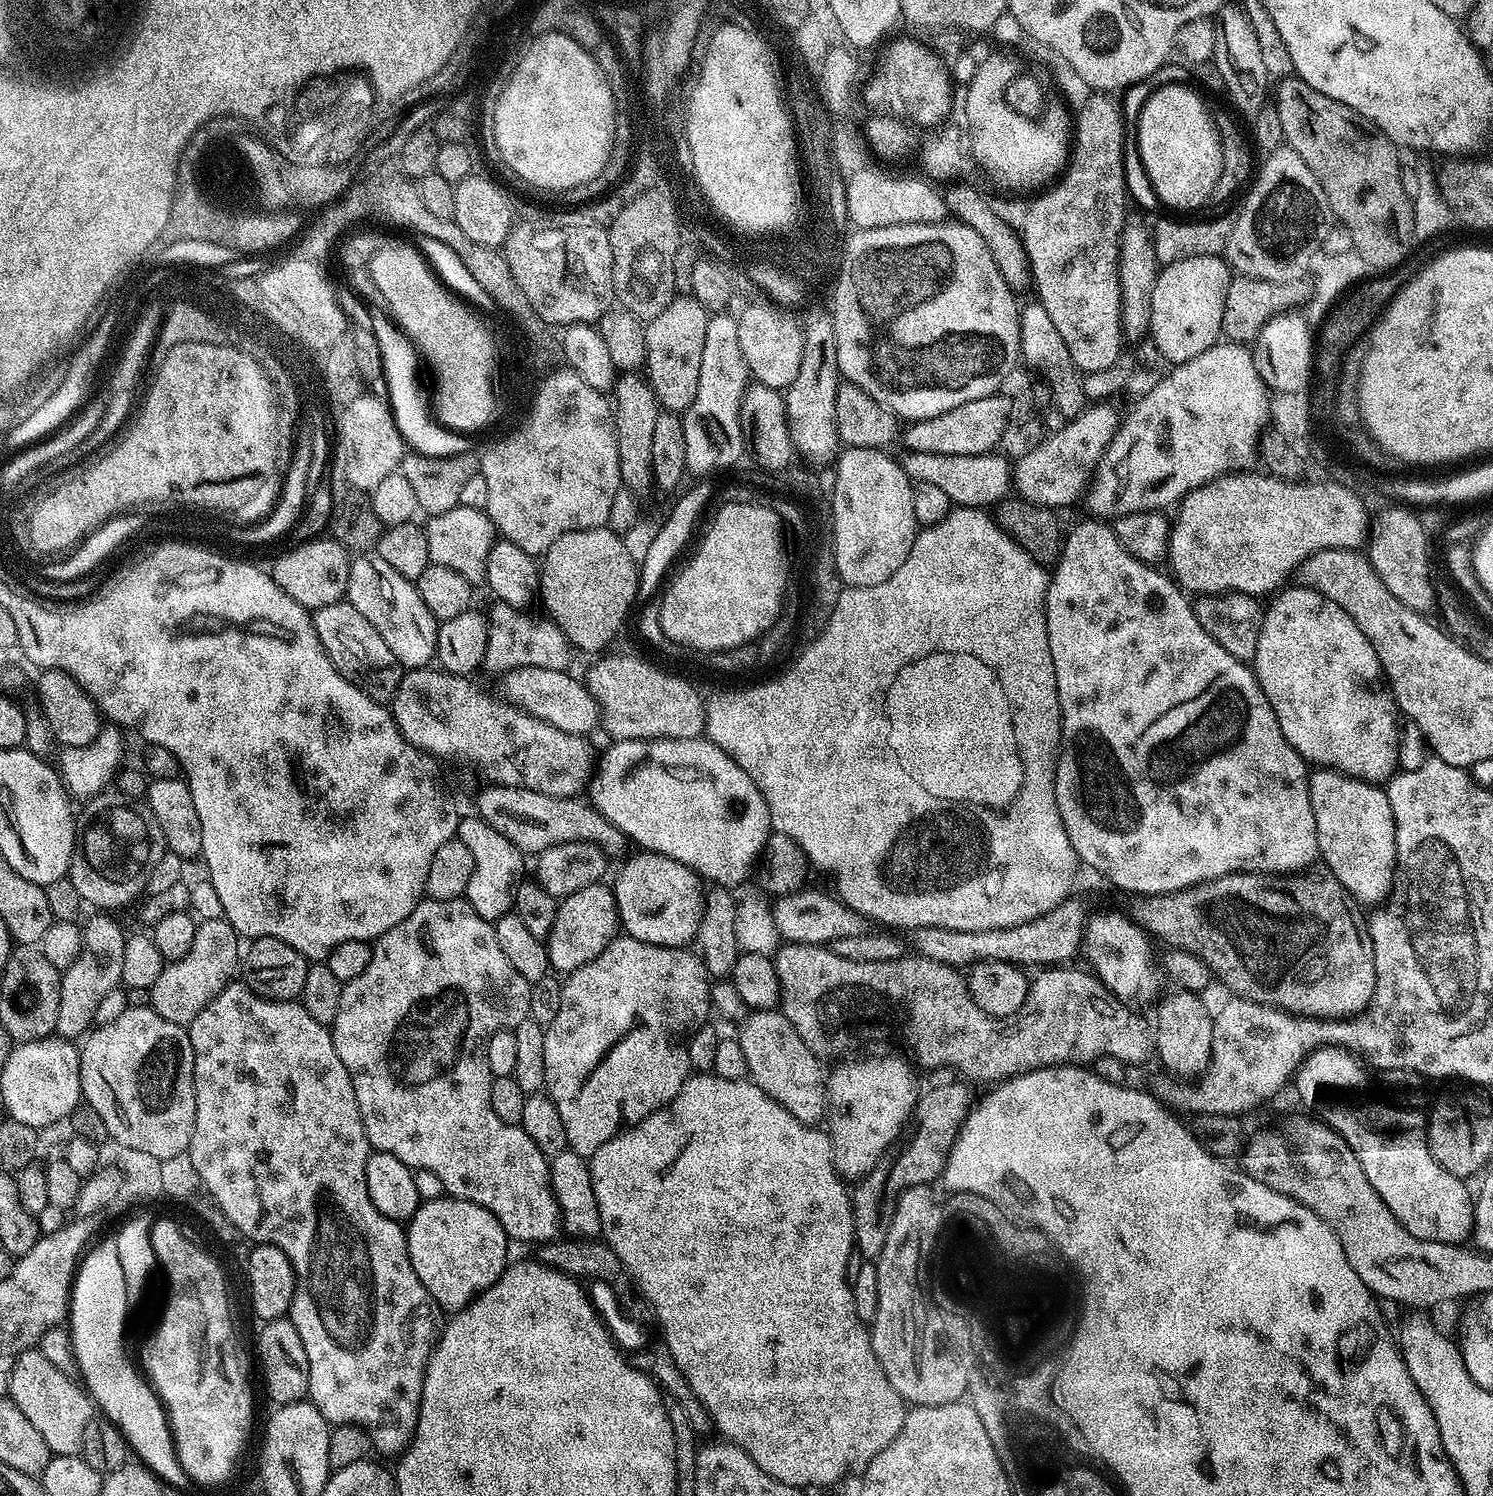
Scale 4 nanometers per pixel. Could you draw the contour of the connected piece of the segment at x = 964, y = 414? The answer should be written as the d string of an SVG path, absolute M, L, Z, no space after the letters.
M1004 394L974 398L974 402L962 402L946 414L909 423L902 432L902 444L908 452L918 454L986 454L997 447L1002 434L1008 429L1012 404Z

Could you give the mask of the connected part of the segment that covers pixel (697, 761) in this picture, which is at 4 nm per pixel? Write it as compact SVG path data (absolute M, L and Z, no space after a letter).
M674 738L673 740L618 740L609 743L608 753L604 757L599 757L598 763L594 768L594 775L590 781L590 803L592 807L607 818L614 826L618 826L618 830L622 830L622 834L629 841L632 840L645 852L657 852L666 858L674 858L678 862L685 864L688 869L705 881L713 880L711 883L716 886L723 886L729 890L735 889L735 884L740 884L748 875L753 875L754 865L760 859L760 853L764 850L764 843L768 837L772 835L772 823L770 822L770 810L766 806L766 802L762 798L762 794L758 790L758 786L754 786L754 782L750 778L750 774L746 774L746 770L742 770L742 766L738 766L738 762L734 762L734 758L730 758L730 754L726 754L714 743L713 740L707 738Z

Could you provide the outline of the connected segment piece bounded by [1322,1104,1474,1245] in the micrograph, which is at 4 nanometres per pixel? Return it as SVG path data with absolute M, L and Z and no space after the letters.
M1328 1104L1322 1119L1339 1132L1350 1150L1354 1150L1358 1162L1362 1162L1362 1170L1366 1170L1366 1178L1370 1178L1370 1186L1378 1190L1378 1198L1390 1206L1390 1214L1394 1214L1394 1218L1398 1218L1398 1222L1402 1222L1402 1226L1410 1230L1414 1238L1463 1245L1473 1235L1473 1193L1468 1193L1464 1185L1467 1183L1461 1177L1447 1172L1434 1158L1434 1154L1430 1154L1425 1113L1408 1106L1395 1107L1387 1108L1384 1104Z

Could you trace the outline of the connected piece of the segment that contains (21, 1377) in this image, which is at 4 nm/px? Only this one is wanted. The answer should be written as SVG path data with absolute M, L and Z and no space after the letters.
M39 1347L27 1348L21 1356L17 1356L8 1376L7 1395L38 1429L38 1434L42 1434L42 1439L46 1441L46 1446L50 1446L53 1456L79 1456L86 1422L94 1419L93 1399L72 1379L69 1373L53 1366Z

